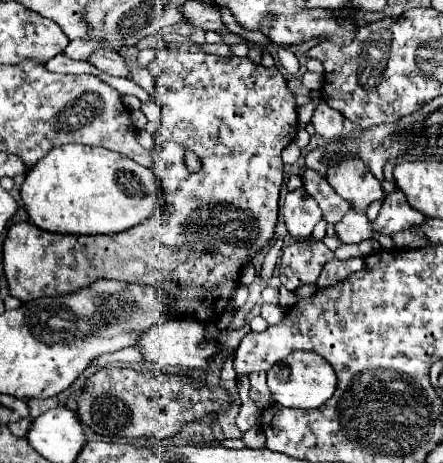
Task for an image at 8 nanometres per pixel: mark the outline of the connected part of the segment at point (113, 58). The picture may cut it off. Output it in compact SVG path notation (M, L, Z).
M96 51L90 59L88 59L94 67L98 67L100 71L106 71L108 75L114 75L114 77L124 77L128 79L128 63L124 61L124 57L120 57L118 53L114 51Z

